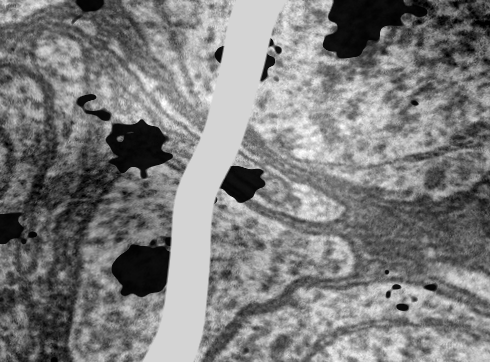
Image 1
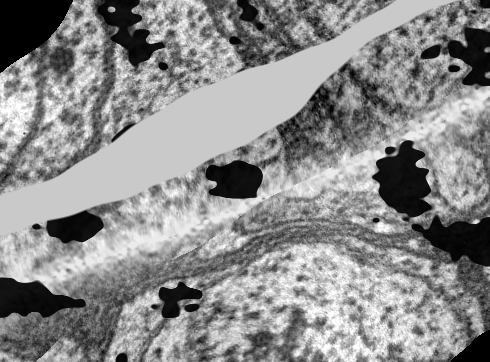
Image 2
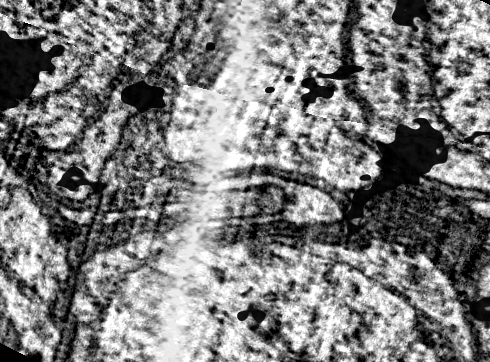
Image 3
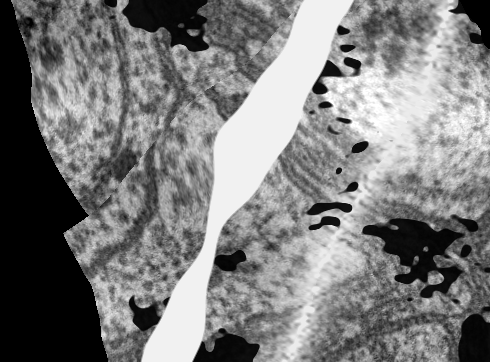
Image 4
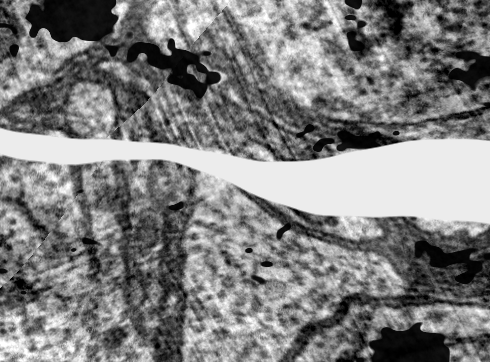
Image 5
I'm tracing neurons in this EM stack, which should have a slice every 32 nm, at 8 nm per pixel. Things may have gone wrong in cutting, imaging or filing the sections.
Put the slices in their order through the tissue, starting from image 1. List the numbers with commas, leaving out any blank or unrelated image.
1, 3, 5, 2, 4

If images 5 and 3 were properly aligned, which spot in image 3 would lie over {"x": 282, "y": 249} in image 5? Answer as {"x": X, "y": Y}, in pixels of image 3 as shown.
{"x": 256, "y": 140}

